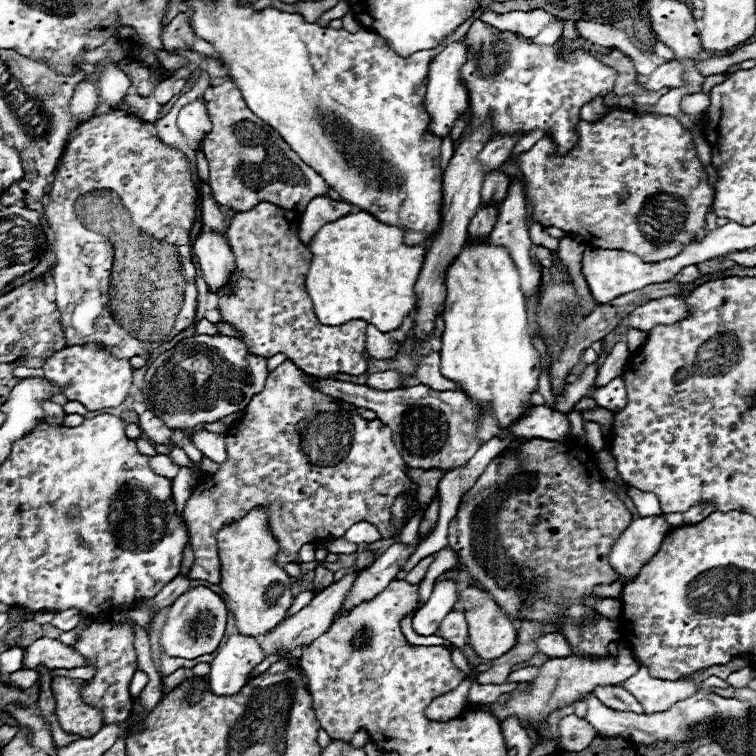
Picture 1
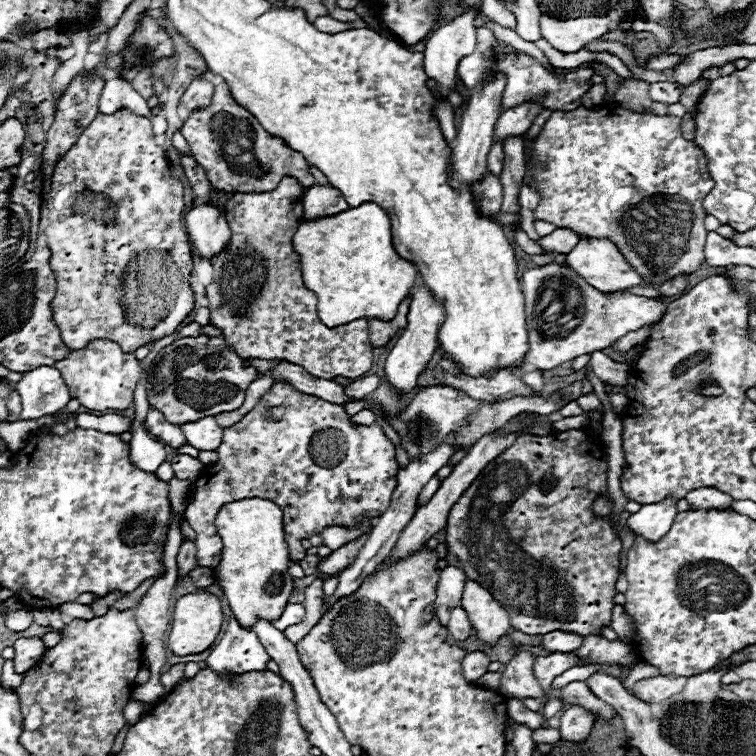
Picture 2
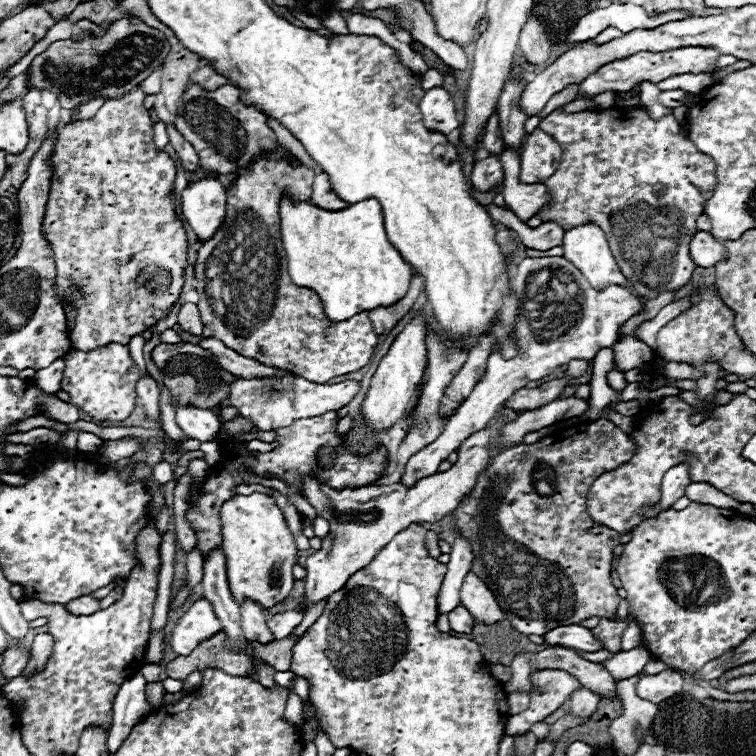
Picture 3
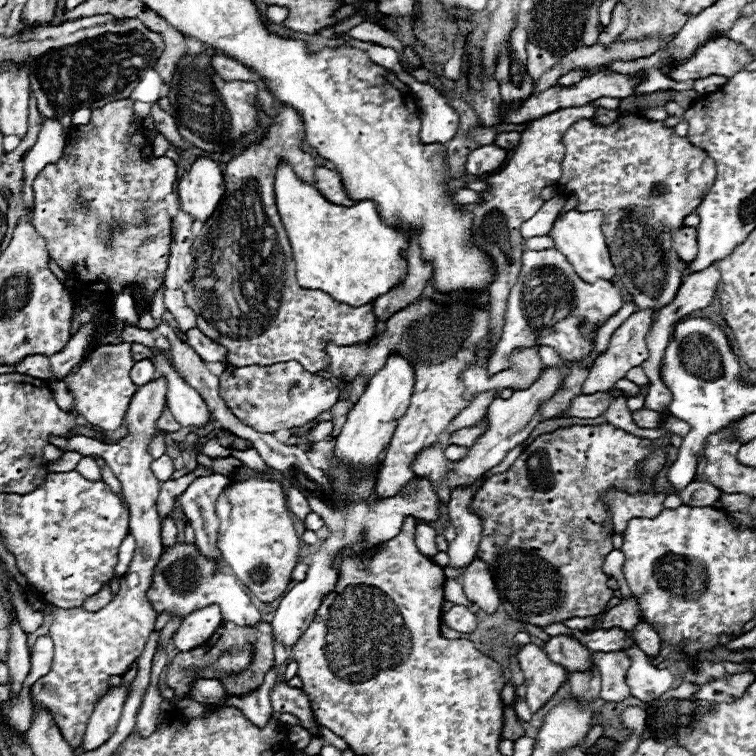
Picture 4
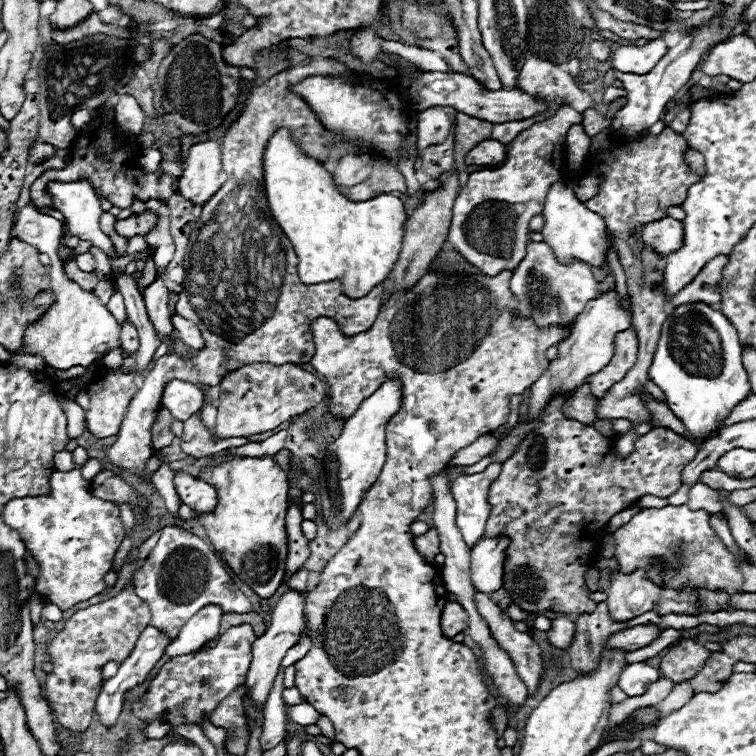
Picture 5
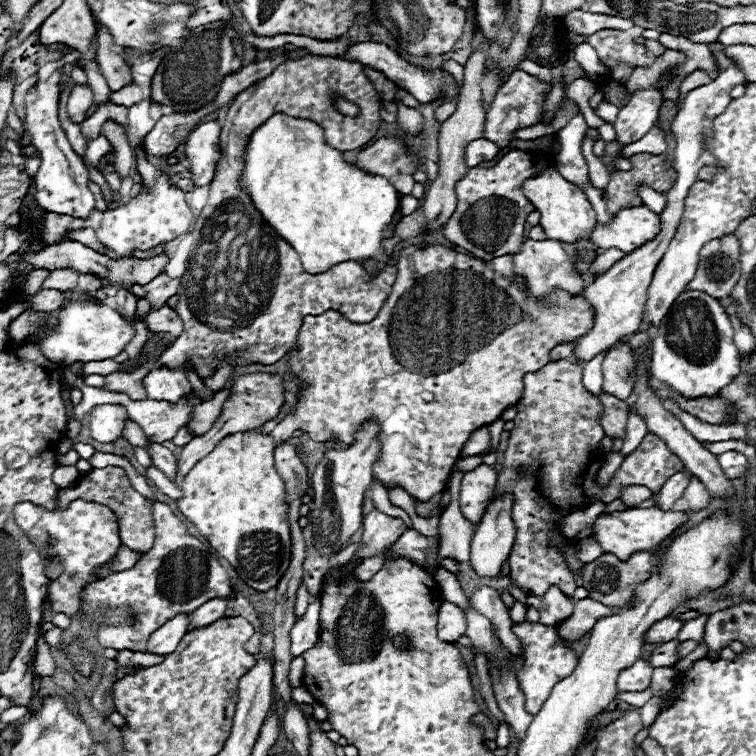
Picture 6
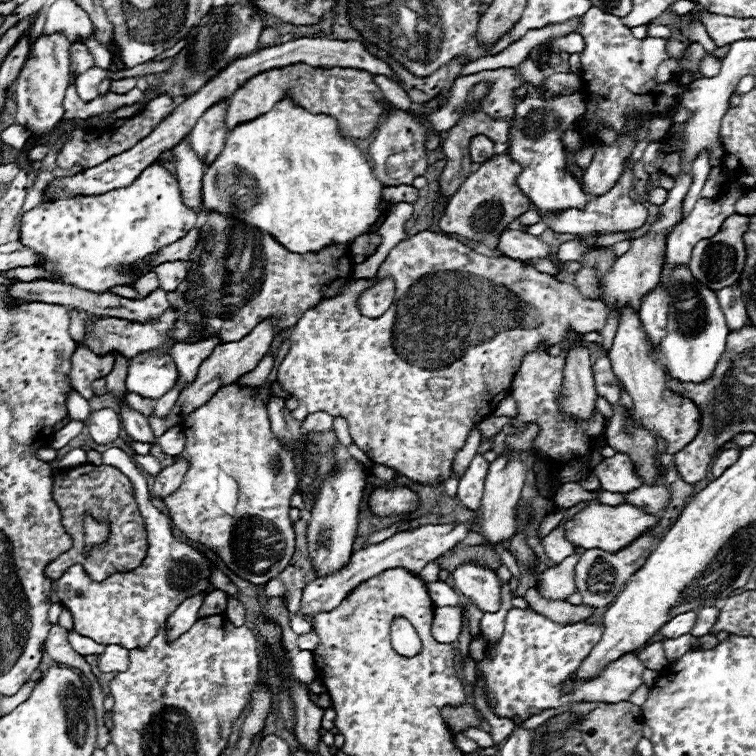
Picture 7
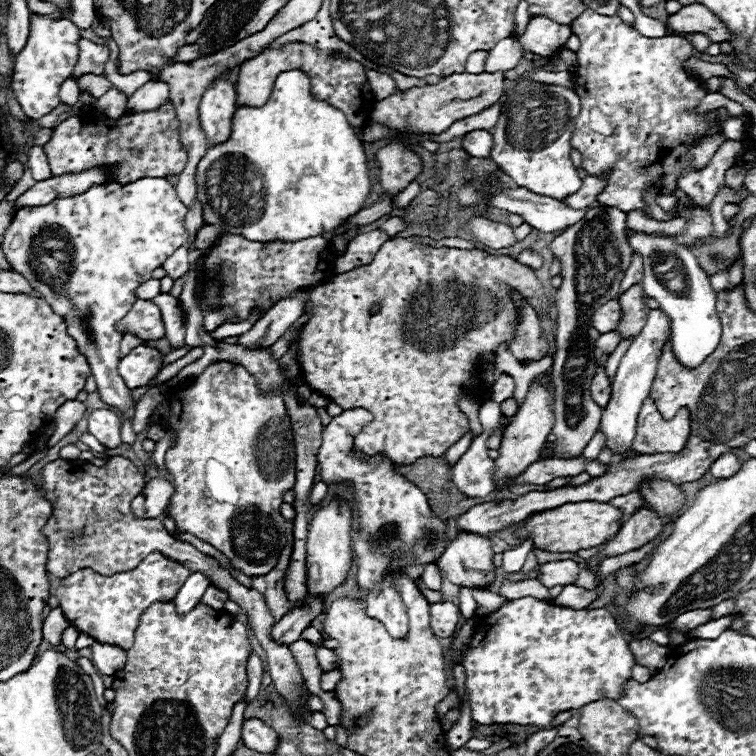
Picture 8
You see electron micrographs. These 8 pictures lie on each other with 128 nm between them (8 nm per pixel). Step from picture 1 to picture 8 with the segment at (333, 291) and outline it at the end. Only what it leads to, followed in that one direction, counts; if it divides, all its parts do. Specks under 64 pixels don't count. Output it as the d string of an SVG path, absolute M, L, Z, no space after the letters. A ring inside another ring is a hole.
M302 70L278 74L264 106L236 108L230 138L204 154L202 162L196 166L196 182L206 224L218 226L224 234L242 234L244 238L260 242L322 236L348 216L360 212L370 194L362 142L338 108L312 96L310 78Z

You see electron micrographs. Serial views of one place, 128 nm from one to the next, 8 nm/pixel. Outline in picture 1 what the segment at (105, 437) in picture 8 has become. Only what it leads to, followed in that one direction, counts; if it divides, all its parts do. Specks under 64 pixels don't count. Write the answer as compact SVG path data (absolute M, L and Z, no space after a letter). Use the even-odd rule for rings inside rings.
M94 342L90 346L62 348L54 352L42 368L46 378L54 380L62 388L68 400L78 400L88 412L120 406L128 396L128 388L132 386L132 376L134 376L134 368L130 366L128 360L114 358L110 350L98 348L98 344Z

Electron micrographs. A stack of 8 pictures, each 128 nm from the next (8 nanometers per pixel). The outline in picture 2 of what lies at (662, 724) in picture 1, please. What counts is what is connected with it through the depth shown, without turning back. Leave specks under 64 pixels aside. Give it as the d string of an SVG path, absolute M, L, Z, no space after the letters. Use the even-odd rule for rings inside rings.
M736 666L712 668L702 674L690 676L684 690L680 694L676 694L672 698L672 702L714 702L714 700L718 700L716 692L720 690L720 676L730 670L736 670ZM570 682L568 686L558 690L558 698L564 704L580 704L586 710L592 710L596 716L600 714L602 718L610 718L614 714L614 708L610 708L606 702L602 702L600 698L596 698L590 688L586 686L586 682Z

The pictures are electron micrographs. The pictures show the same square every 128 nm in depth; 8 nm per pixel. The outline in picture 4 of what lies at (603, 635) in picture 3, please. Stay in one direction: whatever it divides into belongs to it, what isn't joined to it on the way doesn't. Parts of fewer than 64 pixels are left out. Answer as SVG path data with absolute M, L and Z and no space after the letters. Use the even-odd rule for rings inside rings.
M622 598L622 602L614 608L608 610L608 614L604 616L602 628L610 630L610 628L622 628L622 630L632 630L638 622L642 622L642 610L638 606L638 598Z

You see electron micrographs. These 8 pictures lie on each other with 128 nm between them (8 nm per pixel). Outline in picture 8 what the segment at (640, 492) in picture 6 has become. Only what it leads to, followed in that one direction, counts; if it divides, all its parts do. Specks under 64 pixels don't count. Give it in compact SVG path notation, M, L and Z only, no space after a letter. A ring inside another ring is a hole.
M546 458L530 464L522 476L516 478L516 484L548 484L554 478L560 476L576 476L582 470L586 470L590 476L600 476L604 472L606 464L600 464L598 460L586 462L584 458L578 460L558 460L558 458Z

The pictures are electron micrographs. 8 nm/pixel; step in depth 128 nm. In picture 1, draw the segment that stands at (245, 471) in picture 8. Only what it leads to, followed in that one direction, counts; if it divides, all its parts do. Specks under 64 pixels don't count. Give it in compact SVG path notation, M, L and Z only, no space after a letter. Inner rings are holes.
M252 508L240 520L226 524L216 534L216 538L222 564L220 588L228 596L226 602L234 614L238 632L246 636L260 636L270 632L278 622L286 618L286 610L292 606L294 596L290 592L290 576L276 562L280 546L270 532L268 508Z

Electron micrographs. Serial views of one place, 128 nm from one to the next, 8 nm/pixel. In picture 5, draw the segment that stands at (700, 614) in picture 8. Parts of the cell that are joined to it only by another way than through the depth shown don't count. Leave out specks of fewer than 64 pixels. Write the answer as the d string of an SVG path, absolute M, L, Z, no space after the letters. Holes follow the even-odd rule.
M656 624L634 626L634 628L626 628L626 630L620 630L620 632L612 634L608 638L608 646L632 652L632 650L638 650L638 648L644 648L644 646L652 644L660 634L662 634L662 630Z

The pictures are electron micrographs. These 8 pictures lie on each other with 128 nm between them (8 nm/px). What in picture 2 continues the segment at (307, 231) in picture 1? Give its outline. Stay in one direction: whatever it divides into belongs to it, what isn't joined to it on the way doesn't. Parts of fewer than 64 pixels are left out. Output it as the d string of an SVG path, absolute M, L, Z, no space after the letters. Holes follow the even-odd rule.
M314 184L304 194L304 218L310 218L310 220L320 218L320 216L332 216L348 208L350 206L342 198L342 194L332 186Z

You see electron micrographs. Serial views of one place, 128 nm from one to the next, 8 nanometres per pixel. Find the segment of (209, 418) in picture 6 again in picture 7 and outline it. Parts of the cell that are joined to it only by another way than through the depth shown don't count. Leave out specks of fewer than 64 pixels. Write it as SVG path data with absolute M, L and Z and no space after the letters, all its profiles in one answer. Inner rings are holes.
M266 354L252 372L248 372L246 376L240 378L240 384L244 384L244 386L260 386L260 384L266 382L272 368L274 368L274 358L272 358L272 354Z

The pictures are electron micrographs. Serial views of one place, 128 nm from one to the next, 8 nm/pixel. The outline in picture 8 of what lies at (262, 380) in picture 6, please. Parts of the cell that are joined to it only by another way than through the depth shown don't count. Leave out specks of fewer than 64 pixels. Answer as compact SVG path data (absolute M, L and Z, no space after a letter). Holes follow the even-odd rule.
M152 478L142 492L138 494L138 498L134 498L132 502L132 514L136 518L142 520L150 520L150 518L158 518L170 502L170 496L174 492L174 486L164 480L164 478Z

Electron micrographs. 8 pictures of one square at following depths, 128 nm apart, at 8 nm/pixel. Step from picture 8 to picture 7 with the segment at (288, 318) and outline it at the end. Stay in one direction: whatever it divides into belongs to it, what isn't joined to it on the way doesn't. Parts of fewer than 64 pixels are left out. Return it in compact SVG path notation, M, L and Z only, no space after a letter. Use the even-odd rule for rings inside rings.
M266 318L266 320L262 320L246 338L242 338L242 340L238 340L238 342L218 344L218 346L214 348L214 352L202 362L196 380L180 392L180 398L176 400L176 406L172 408L172 414L170 414L166 420L164 420L164 418L156 418L156 416L150 416L150 418L148 418L154 436L156 436L156 438L162 436L162 434L166 432L166 428L170 428L170 426L174 426L174 424L180 422L180 416L184 416L184 414L192 412L194 408L206 404L206 402L218 392L220 386L232 384L232 382L236 382L242 374L254 370L256 364L260 362L260 358L270 350L272 342L274 342L276 338L278 338L278 332L276 332L276 328L274 328L274 318Z

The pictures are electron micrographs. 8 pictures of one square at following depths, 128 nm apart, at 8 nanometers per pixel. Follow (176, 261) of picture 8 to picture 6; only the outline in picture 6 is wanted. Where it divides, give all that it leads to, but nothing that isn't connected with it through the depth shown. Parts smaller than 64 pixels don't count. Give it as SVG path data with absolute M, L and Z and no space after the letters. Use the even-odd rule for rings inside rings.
M162 272L150 284L146 284L142 290L152 306L162 306L170 296L178 294L180 278L168 278L166 272Z

